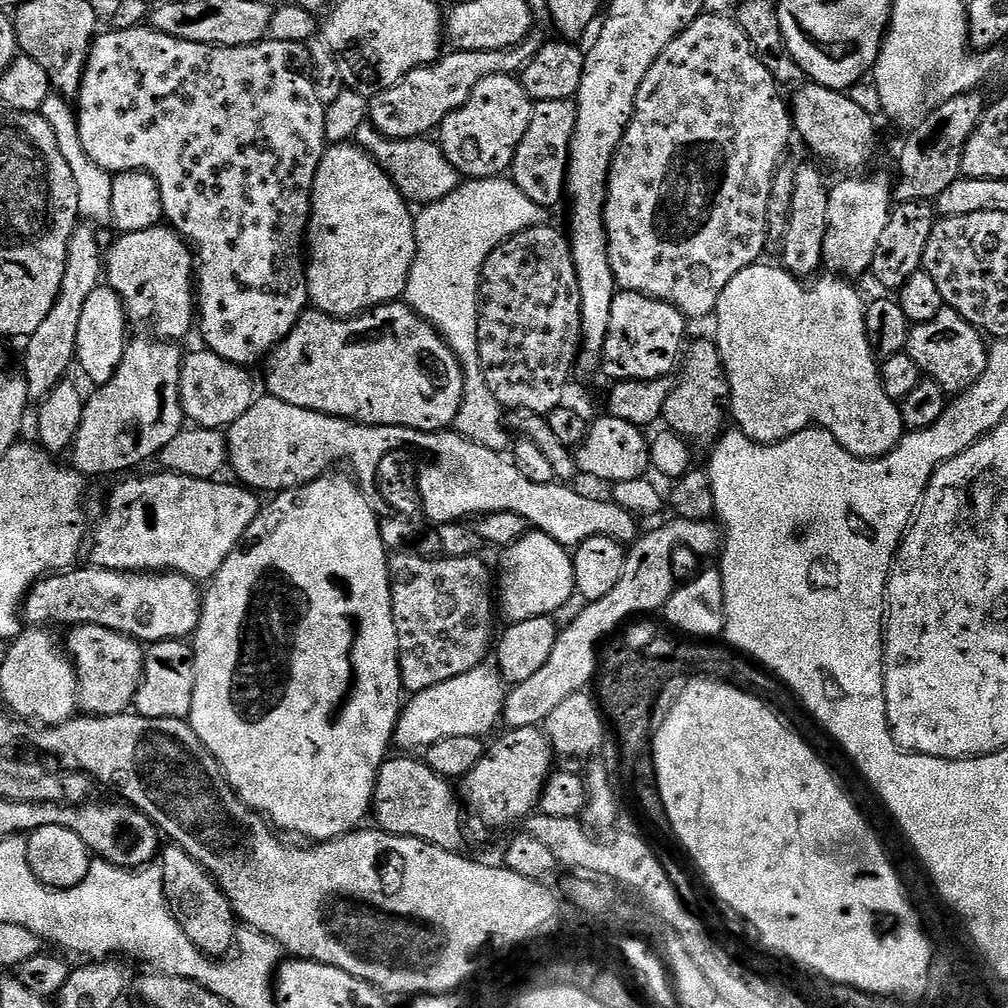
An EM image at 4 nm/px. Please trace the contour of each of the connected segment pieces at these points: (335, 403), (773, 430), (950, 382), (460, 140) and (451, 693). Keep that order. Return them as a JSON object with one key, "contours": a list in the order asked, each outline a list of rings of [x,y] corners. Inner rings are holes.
{"contours":[[[[404,302],[380,304],[371,308],[368,312],[362,312],[359,316],[327,316],[319,310],[305,311],[300,321],[294,326],[291,334],[281,340],[272,349],[267,357],[268,364],[268,388],[267,395],[278,398],[282,402],[290,402],[290,406],[302,406],[302,410],[314,410],[327,416],[340,416],[344,420],[350,420],[354,424],[381,424],[391,428],[413,428],[419,432],[443,432],[457,423],[460,415],[460,404],[464,401],[464,371],[460,368],[460,362],[452,353],[443,336],[423,318],[408,307]]],[[[757,262],[749,266],[749,268],[744,268],[734,279],[732,279],[726,288],[722,290],[720,297],[716,302],[716,311],[714,313],[714,321],[716,320],[716,333],[714,333],[714,339],[716,342],[716,347],[720,349],[720,357],[724,363],[724,374],[728,378],[728,394],[730,397],[730,416],[736,419],[735,427],[741,432],[745,432],[749,440],[755,440],[758,444],[776,444],[780,440],[784,440],[787,436],[793,436],[794,433],[800,432],[803,428],[809,427],[813,424],[822,428],[826,428],[828,433],[831,434],[832,439],[840,444],[844,449],[846,449],[850,454],[854,456],[860,456],[863,460],[875,460],[878,456],[885,456],[891,448],[893,448],[896,443],[900,441],[902,435],[902,425],[900,422],[899,415],[892,414],[892,416],[884,416],[884,403],[886,403],[886,397],[884,395],[884,386],[879,382],[874,382],[874,376],[868,373],[868,351],[870,351],[870,345],[868,342],[868,335],[864,332],[864,309],[866,307],[865,301],[860,301],[860,296],[851,288],[849,281],[844,278],[837,278],[832,274],[824,274],[821,280],[813,279],[811,282],[805,282],[803,279],[795,278],[785,272],[780,266],[774,266],[771,268],[770,265],[764,264],[765,262]]],[[[943,307],[930,322],[917,324],[906,336],[906,355],[927,379],[935,380],[945,393],[959,394],[983,374],[989,345],[979,328],[966,323],[950,307]],[[908,348],[908,349],[907,349]],[[924,371],[924,372],[923,372]]],[[[513,75],[482,78],[464,105],[441,121],[438,129],[441,153],[461,177],[474,180],[503,177],[511,169],[516,146],[528,129],[533,103]]],[[[481,666],[470,670],[466,674],[458,674],[458,678],[450,678],[446,682],[438,682],[438,686],[430,686],[426,690],[421,692],[411,693],[407,697],[406,703],[401,707],[400,716],[396,719],[396,729],[394,731],[394,744],[395,747],[400,747],[405,753],[412,754],[415,748],[420,748],[420,750],[427,750],[431,744],[434,742],[442,742],[442,738],[466,738],[467,736],[478,736],[481,738],[487,737],[487,732],[495,733],[497,731],[496,723],[499,725],[502,720],[502,713],[504,711],[504,697],[506,695],[506,684],[502,679],[499,671],[492,666]]]]}

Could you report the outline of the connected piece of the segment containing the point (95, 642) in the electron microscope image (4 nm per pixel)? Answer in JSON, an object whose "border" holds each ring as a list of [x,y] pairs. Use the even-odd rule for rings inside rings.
{"border":[[[77,624],[66,636],[66,651],[76,669],[76,698],[81,713],[120,716],[133,707],[144,676],[145,649],[141,641],[97,624]]]}

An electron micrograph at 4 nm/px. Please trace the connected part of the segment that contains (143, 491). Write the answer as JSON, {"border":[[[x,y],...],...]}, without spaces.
{"border":[[[156,470],[153,476],[135,476],[121,479],[124,481],[109,494],[108,509],[96,524],[96,533],[91,533],[91,563],[95,567],[119,572],[177,572],[197,582],[211,581],[262,507],[261,497],[253,489],[236,482],[219,484],[216,478],[199,480],[167,470]]]}

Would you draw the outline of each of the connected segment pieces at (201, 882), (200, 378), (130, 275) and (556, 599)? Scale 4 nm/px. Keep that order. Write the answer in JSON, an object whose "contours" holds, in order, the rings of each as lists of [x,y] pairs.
{"contours":[[[[168,846],[163,849],[162,860],[163,856],[164,893],[172,917],[178,922],[186,938],[190,938],[190,942],[194,942],[194,946],[198,946],[198,950],[204,955],[213,958],[227,957],[238,940],[238,917],[226,894],[213,880],[212,875],[201,864],[194,862],[190,854],[186,854],[186,850]]],[[[207,350],[192,352],[183,357],[180,365],[180,404],[184,407],[184,415],[193,425],[201,428],[227,429],[258,398],[256,384],[247,367],[226,362],[218,354]]],[[[157,226],[155,228],[151,228],[150,230],[138,230],[137,232],[123,233],[123,235],[119,237],[121,240],[118,241],[117,244],[109,250],[109,252],[108,250],[106,252],[106,284],[113,288],[113,290],[115,290],[120,296],[120,300],[124,304],[124,311],[126,311],[127,315],[131,317],[133,321],[134,319],[149,320],[149,322],[152,323],[153,330],[156,331],[153,333],[155,333],[159,339],[165,342],[180,342],[180,339],[182,339],[183,336],[191,330],[191,328],[193,331],[194,321],[198,316],[198,308],[194,303],[194,252],[188,241],[176,231],[175,227],[164,227],[165,226]]],[[[529,530],[526,535],[507,545],[501,552],[503,554],[500,560],[498,578],[496,577],[494,608],[497,617],[499,619],[501,617],[505,625],[530,621],[532,618],[551,617],[571,596],[574,596],[576,579],[574,578],[571,553],[560,543],[554,542],[545,532]]]]}

